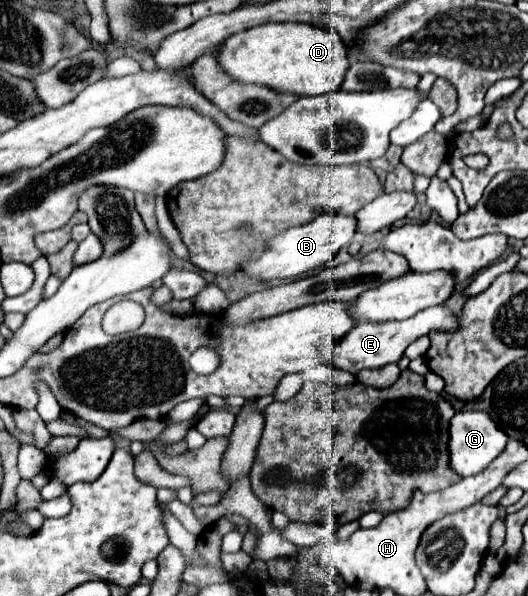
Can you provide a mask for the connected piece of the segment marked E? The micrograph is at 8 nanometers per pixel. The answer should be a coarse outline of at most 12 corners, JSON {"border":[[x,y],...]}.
{"border":[[447,306],[355,326],[333,364],[351,374],[399,362],[431,332],[457,332]]}

